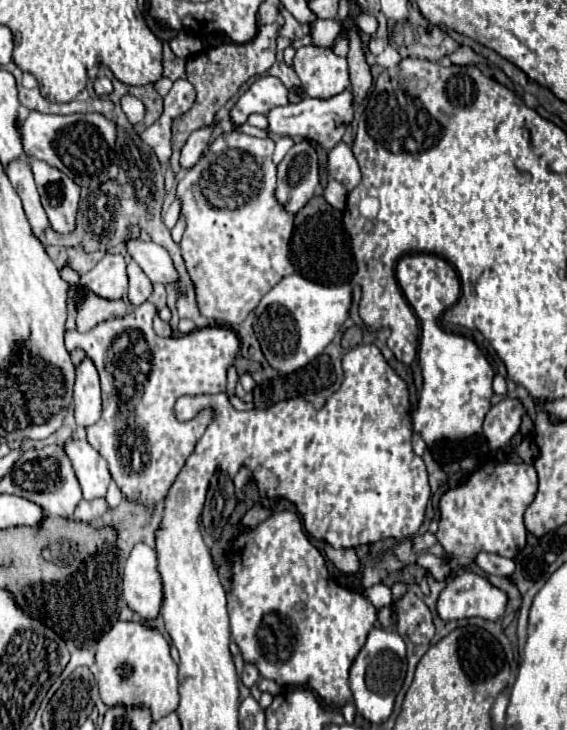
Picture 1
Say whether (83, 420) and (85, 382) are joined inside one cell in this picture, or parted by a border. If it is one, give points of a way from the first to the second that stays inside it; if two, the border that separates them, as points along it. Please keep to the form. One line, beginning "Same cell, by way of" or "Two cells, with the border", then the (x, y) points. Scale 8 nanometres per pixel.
Same cell, by way of (79, 386)

